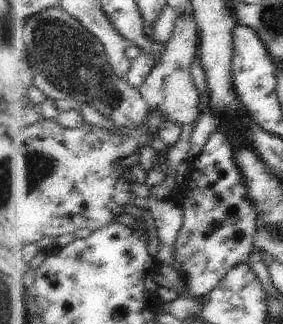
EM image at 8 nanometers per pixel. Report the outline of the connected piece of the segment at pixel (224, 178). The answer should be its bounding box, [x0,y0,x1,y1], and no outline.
[173,131,260,298]

